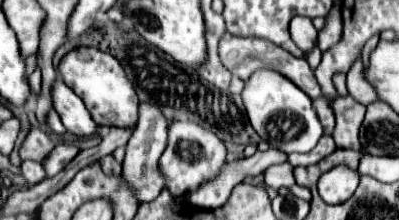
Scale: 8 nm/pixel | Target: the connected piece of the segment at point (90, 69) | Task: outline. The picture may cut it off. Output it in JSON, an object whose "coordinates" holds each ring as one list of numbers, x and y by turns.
{"coordinates":[[77,47,71,49,57,67,59,75,63,77,65,85,71,87,89,109,93,121,97,125,105,127,135,127,137,125,137,107,139,99,133,91,133,85,129,79,125,79,125,71,121,71,121,65,117,59,113,59,109,53,103,53,95,47]]}

